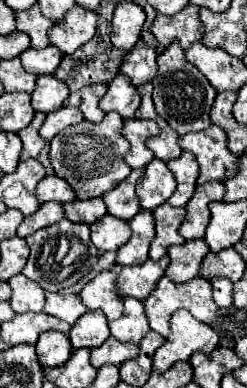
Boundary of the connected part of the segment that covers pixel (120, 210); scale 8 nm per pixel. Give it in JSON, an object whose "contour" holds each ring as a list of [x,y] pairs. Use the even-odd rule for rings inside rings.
{"contour":[[[132,170],[124,182],[120,182],[114,190],[110,190],[102,196],[102,200],[108,208],[108,214],[112,214],[120,220],[130,220],[132,216],[136,216],[136,212],[140,212],[136,192],[134,192],[140,176],[142,176],[142,170]]]}

